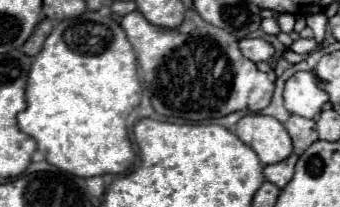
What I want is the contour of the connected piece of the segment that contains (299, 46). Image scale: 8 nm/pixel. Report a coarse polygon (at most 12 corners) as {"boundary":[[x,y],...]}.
{"boundary":[[300,38],[290,46],[290,50],[306,56],[318,44],[314,38]]}

